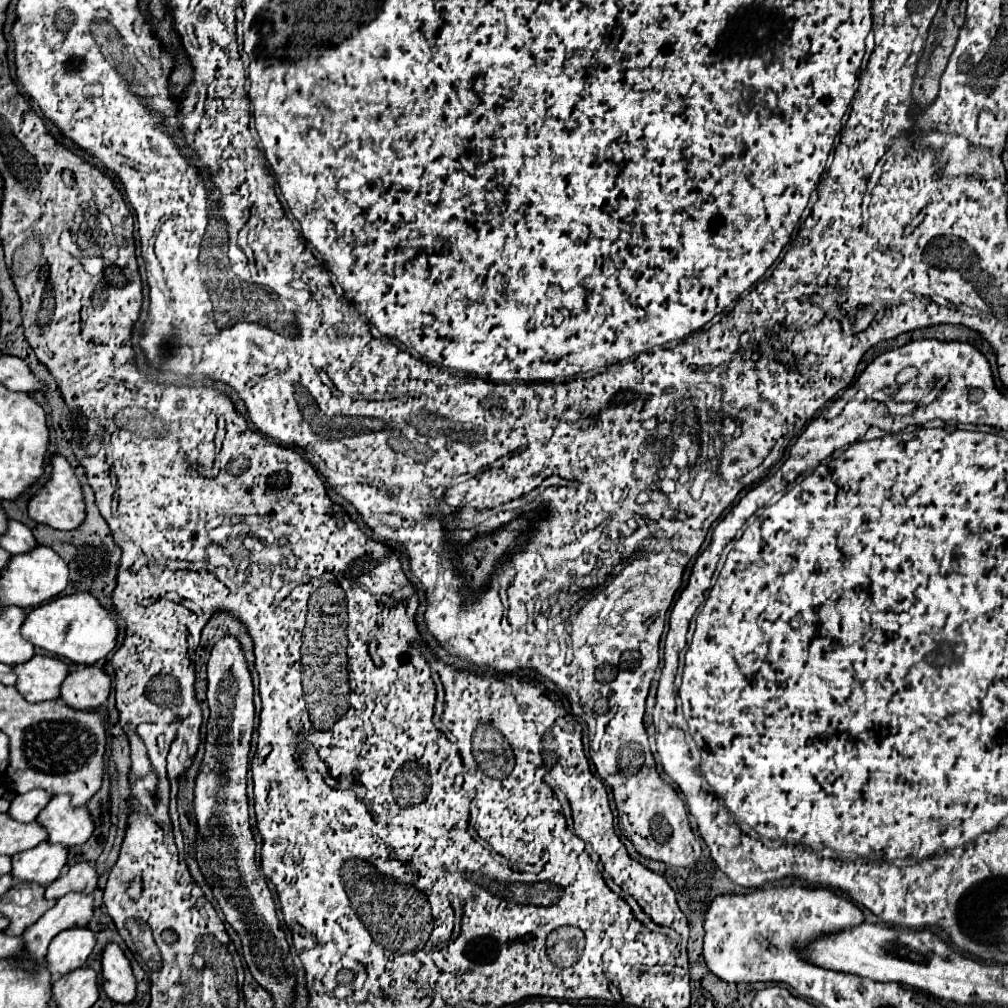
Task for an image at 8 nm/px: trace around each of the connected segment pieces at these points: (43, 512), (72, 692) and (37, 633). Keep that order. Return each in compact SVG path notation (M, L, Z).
M60 454L50 456L50 466L52 472L48 482L40 490L36 490L36 494L28 500L28 516L40 524L48 524L58 530L74 530L84 518L84 496L80 484L64 456Z
M78 666L60 686L60 698L76 710L96 710L110 694L110 676L94 666Z
M92 594L60 596L30 610L22 622L22 636L38 648L64 656L76 664L94 664L104 658L116 644L116 620L92 598Z

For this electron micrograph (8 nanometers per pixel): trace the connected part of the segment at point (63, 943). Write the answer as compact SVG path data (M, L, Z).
M70 928L56 934L48 946L46 970L56 978L80 968L94 948L94 932L88 928Z

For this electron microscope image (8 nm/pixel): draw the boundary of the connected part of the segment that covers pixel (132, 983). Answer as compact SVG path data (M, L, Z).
M108 942L102 950L102 988L114 1000L128 1004L136 996L136 978L130 962L116 942Z

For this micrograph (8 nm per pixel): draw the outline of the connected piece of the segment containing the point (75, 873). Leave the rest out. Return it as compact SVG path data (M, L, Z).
M78 862L74 866L70 866L70 870L56 878L44 892L44 896L48 900L58 900L62 898L64 894L70 894L70 892L82 892L82 894L90 894L94 888L96 888L96 880L98 880L98 874L94 870L92 864L88 862Z

